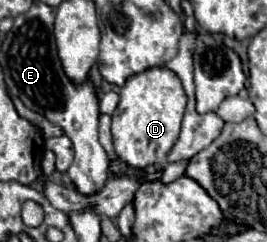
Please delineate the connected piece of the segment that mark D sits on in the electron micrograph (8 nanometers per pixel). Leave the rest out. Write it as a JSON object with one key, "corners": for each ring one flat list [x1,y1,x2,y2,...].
{"corners":[[150,67,132,75,126,87,120,89,120,103,112,113,112,139,118,157,134,169,166,165,166,155,180,133,184,109,186,93,182,81,168,67]]}

